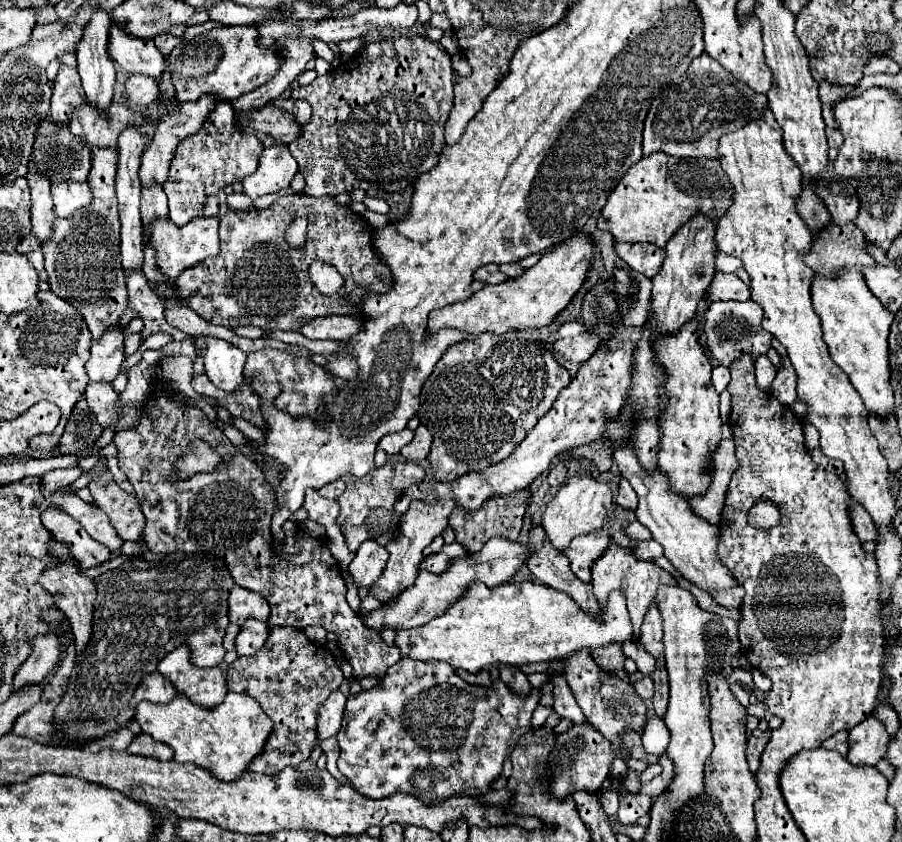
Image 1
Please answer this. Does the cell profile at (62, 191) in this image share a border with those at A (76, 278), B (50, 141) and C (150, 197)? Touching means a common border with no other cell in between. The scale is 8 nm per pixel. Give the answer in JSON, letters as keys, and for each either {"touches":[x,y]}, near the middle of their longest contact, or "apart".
{"A":{"touches":[80,209]},"B":{"touches":[68,180]},"C":"apart"}

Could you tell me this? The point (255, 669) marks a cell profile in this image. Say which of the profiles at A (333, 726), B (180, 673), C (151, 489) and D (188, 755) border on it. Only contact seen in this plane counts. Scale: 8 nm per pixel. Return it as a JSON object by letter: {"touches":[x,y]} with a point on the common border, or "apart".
{"A":{"touches":[316,713]},"B":{"touches":[225,683]},"C":{"touches":[286,627]},"D":{"touches":[265,713]}}

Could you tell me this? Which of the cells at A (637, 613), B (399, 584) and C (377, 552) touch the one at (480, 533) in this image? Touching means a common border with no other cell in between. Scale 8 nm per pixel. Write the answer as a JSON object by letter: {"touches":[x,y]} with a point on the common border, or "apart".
{"A":"apart","B":{"touches":[448,515]},"C":"apart"}

